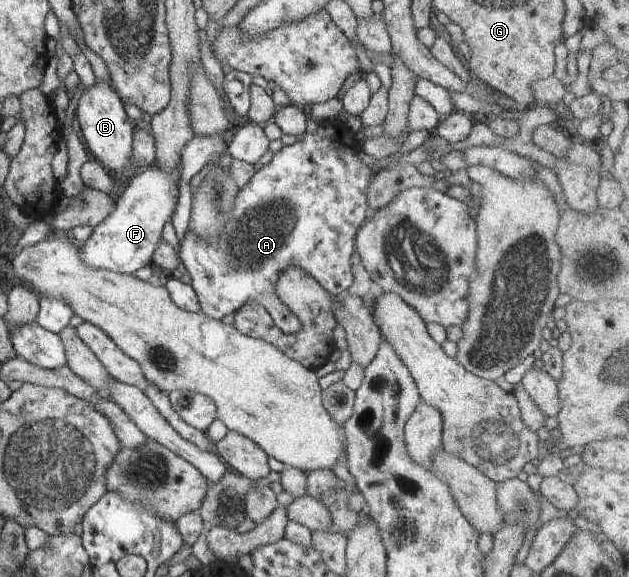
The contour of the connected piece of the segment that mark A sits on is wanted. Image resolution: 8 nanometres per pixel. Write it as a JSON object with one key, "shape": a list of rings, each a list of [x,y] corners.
{"shape":[[[332,124],[318,125],[312,133],[303,133],[298,142],[283,146],[271,161],[256,171],[248,182],[236,191],[227,216],[225,228],[214,241],[205,241],[192,231],[186,231],[179,243],[177,257],[190,275],[190,287],[196,294],[200,312],[221,320],[225,314],[235,313],[246,302],[259,303],[283,334],[296,333],[301,324],[294,314],[280,304],[275,294],[278,276],[289,267],[305,271],[331,296],[346,291],[351,285],[349,270],[353,239],[367,208],[366,186],[373,175],[356,155],[360,149],[350,130],[335,130]]]}

